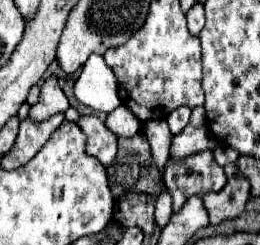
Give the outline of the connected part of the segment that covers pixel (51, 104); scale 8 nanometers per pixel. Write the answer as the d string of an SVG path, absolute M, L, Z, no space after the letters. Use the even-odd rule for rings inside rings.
M48 77L46 83L42 85L42 93L40 93L38 103L30 107L28 119L32 119L34 123L42 123L56 113L64 113L68 107L70 107L68 99L62 93L56 77Z

